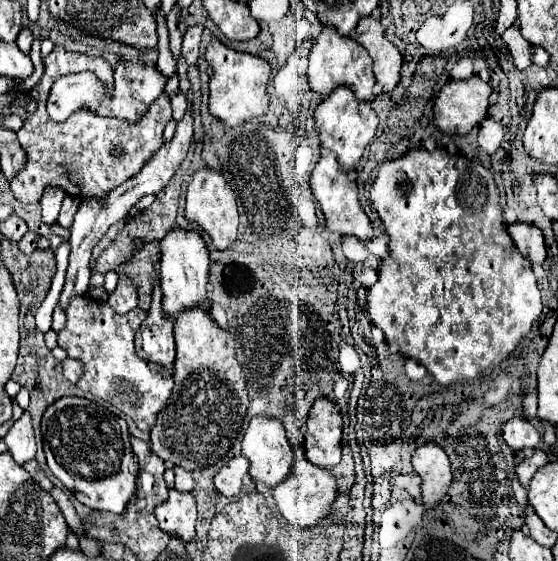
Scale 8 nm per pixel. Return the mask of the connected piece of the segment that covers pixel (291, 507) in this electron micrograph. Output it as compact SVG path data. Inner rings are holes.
M288 407L284 411L282 419L284 419L282 423L286 427L286 433L290 439L290 449L292 449L292 475L284 483L276 485L272 495L274 495L278 511L288 521L288 525L292 525L296 531L306 531L306 529L320 525L330 515L330 507L338 497L338 487L336 487L336 479L330 471L324 471L320 467L312 467L312 463L308 463L304 459L304 447L302 447L302 437L300 437L302 421L296 417L294 407Z

